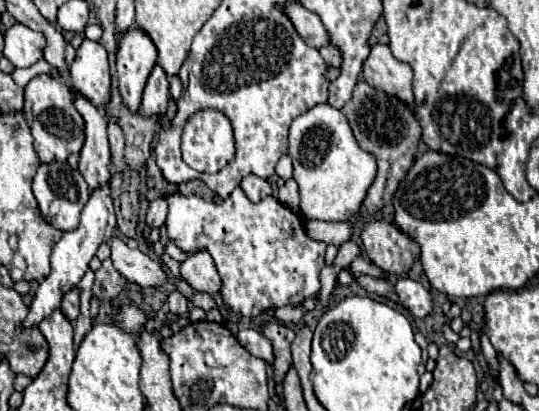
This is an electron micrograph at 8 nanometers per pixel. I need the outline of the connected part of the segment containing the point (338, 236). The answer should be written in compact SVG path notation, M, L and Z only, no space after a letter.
M309 220L305 224L305 230L307 230L307 236L309 238L315 238L315 240L321 240L325 244L343 244L349 240L351 236L351 224L349 222L321 222L321 220Z

